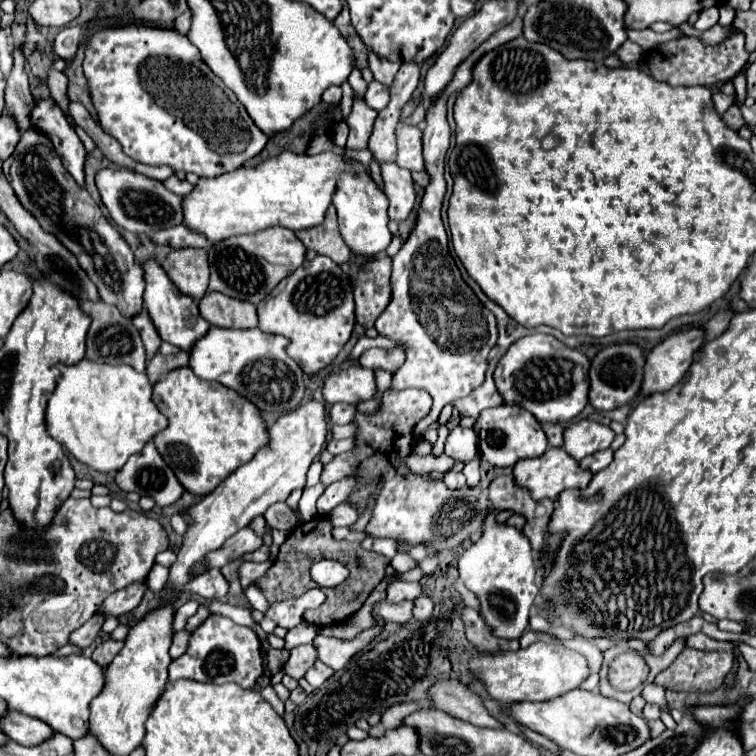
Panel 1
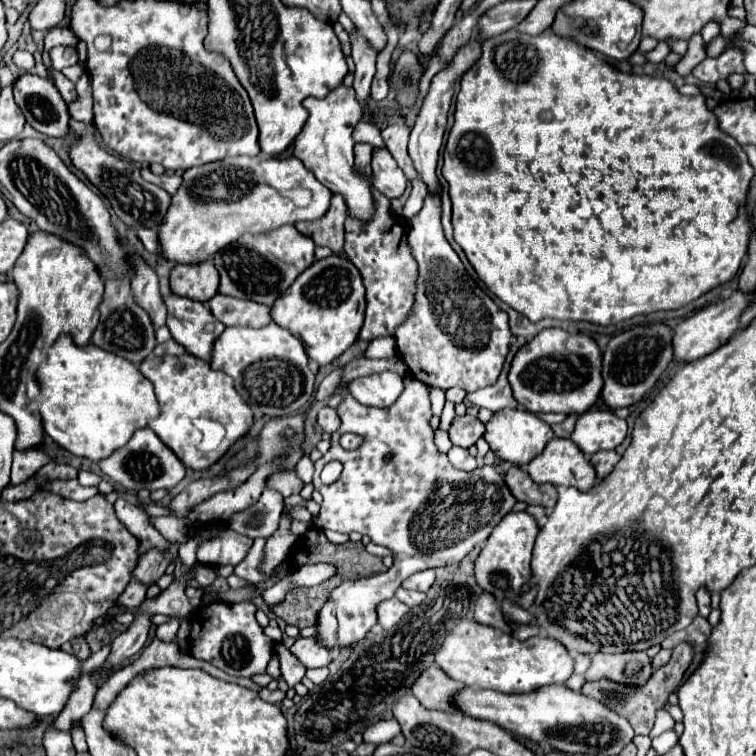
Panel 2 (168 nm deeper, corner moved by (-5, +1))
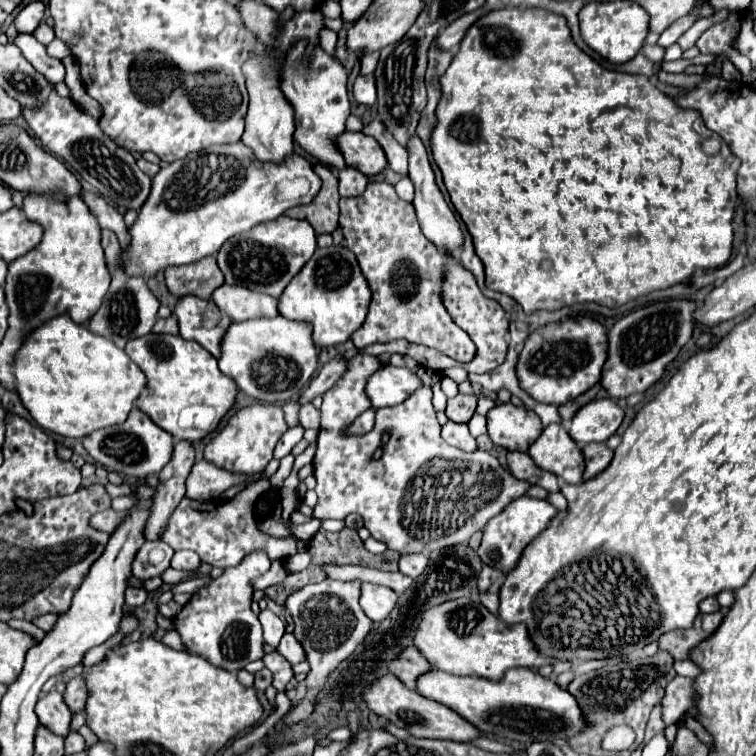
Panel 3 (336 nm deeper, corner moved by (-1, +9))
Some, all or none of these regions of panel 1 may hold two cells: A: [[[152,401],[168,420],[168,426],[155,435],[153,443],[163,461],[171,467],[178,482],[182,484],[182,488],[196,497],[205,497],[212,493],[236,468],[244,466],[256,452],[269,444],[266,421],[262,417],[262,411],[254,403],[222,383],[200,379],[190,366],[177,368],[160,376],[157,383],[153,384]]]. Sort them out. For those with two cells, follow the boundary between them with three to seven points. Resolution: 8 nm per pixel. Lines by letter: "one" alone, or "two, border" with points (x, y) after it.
A: one

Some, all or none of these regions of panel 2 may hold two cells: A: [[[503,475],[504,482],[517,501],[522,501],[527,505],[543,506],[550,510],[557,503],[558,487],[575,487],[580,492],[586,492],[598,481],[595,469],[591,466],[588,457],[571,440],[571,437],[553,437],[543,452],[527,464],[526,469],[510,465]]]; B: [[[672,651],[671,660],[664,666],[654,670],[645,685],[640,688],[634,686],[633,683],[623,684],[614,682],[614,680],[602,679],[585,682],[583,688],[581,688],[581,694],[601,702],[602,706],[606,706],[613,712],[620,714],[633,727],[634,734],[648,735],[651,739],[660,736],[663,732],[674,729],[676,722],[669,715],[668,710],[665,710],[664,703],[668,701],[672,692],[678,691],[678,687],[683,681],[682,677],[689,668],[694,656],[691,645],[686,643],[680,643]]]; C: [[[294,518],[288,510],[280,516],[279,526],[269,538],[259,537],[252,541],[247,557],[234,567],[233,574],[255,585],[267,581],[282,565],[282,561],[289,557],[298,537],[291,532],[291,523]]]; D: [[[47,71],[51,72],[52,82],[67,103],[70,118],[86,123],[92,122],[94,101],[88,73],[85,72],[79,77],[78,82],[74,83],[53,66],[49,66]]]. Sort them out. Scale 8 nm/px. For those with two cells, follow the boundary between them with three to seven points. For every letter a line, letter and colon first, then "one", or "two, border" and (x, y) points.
A: two, border (526, 469), (525, 471), (533, 480), (539, 483), (549, 482), (557, 487)
B: two, border (663, 707), (655, 713), (655, 719), (648, 735)
C: two, border (266, 539), (261, 569), (268, 576)
D: two, border (76, 83), (76, 96), (67, 103)

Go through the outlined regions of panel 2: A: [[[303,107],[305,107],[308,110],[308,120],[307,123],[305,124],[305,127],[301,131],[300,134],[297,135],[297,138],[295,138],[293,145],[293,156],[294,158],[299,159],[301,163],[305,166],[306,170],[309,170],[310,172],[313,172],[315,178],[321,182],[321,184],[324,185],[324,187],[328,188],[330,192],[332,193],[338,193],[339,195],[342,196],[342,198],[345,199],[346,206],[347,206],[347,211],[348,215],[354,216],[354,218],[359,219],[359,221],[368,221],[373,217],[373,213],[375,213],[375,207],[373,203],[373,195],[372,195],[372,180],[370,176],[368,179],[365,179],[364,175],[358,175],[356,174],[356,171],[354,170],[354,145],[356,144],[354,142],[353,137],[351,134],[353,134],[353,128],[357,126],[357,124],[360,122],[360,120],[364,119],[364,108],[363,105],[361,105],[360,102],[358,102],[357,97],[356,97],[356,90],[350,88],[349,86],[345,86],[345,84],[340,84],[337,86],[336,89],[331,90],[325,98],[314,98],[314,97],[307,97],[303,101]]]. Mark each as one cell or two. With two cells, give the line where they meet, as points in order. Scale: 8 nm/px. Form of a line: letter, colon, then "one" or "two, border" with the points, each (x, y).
A: one

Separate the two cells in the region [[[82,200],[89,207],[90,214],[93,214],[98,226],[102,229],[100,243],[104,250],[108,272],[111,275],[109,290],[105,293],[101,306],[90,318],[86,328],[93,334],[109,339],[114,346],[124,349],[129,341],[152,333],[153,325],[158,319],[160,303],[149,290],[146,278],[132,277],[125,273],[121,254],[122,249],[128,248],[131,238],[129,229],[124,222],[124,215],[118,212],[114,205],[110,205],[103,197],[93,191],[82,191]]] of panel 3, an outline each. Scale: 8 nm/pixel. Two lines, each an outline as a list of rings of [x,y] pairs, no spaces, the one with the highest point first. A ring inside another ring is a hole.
[[[82,191],[82,200],[89,207],[90,214],[97,220],[100,229],[113,232],[121,248],[128,248],[131,238],[124,222],[124,215],[93,191]]]
[[[102,229],[100,243],[104,250],[108,272],[111,275],[111,283],[101,306],[97,309],[95,315],[90,318],[86,328],[93,334],[109,339],[114,346],[124,349],[129,341],[152,333],[153,325],[156,324],[158,319],[160,303],[149,290],[146,278],[132,277],[125,273],[124,260],[121,256],[122,248],[116,235],[109,230]]]

